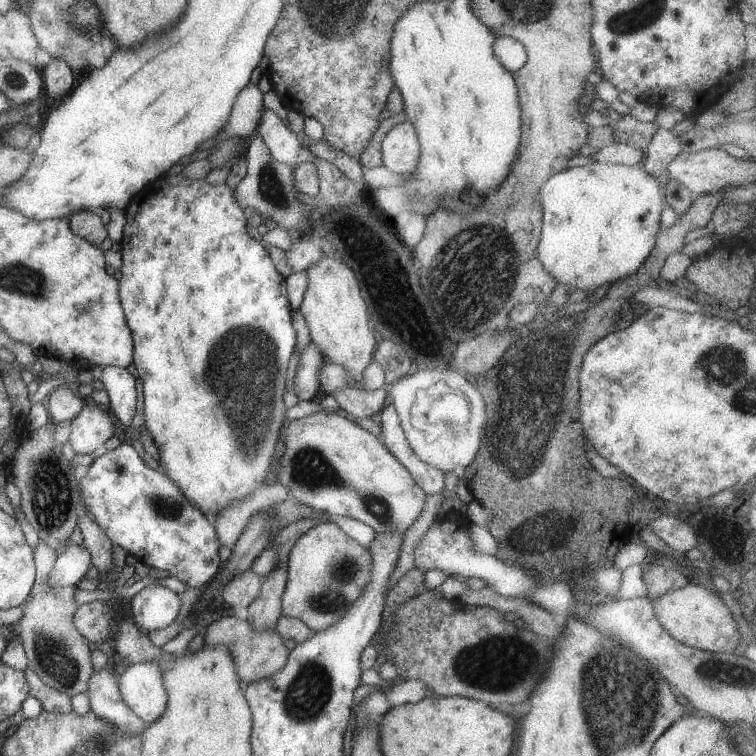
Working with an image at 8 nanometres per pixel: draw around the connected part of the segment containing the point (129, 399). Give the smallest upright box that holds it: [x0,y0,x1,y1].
[78,367,136,426]

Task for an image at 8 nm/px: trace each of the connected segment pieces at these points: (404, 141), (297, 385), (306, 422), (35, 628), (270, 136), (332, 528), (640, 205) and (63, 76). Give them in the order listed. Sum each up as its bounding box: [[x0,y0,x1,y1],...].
[[381,120,421,174],[290,340,328,401],[276,411,427,533],[16,541,93,698],[255,109,317,168],[281,521,372,632],[537,161,666,293],[42,59,78,100]]

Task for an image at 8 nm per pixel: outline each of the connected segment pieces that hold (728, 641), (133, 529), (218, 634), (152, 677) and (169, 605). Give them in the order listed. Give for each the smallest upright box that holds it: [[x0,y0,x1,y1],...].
[[652,582,743,653],[79,441,221,588],[202,616,290,684],[119,661,169,726],[130,584,180,632]]

